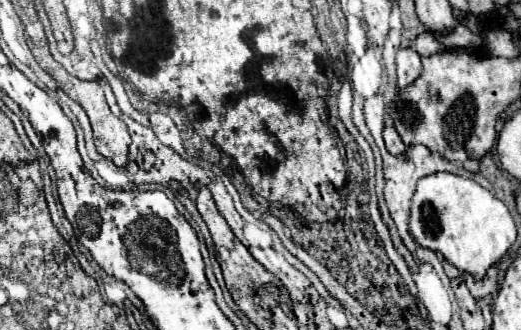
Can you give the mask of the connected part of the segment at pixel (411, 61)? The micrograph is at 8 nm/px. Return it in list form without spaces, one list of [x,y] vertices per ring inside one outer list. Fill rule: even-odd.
[[[401,48],[397,52],[397,84],[399,88],[409,86],[421,74],[421,58],[413,48]]]

